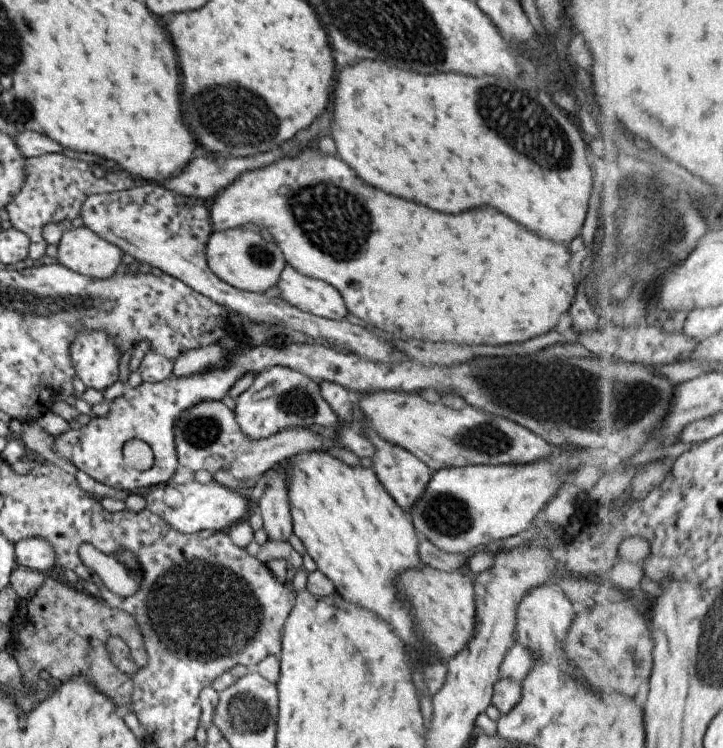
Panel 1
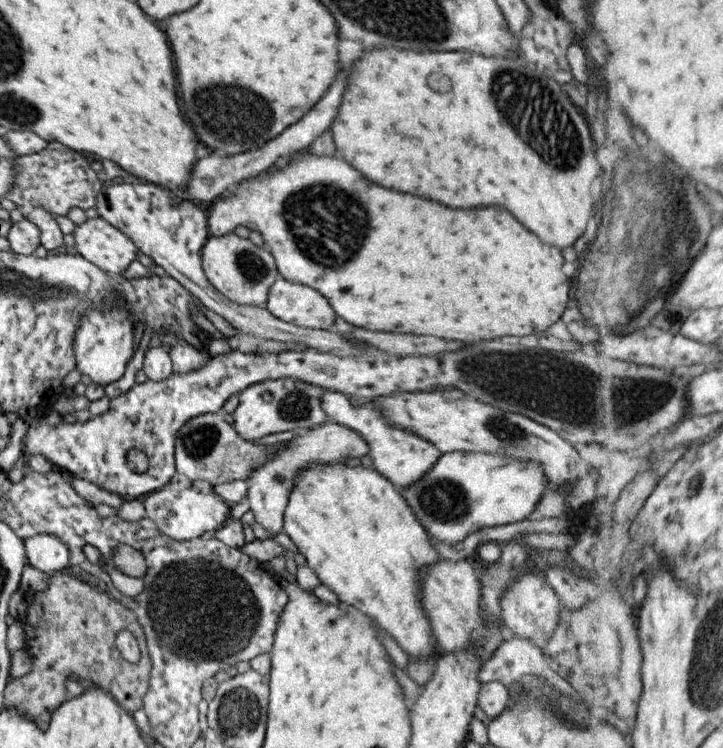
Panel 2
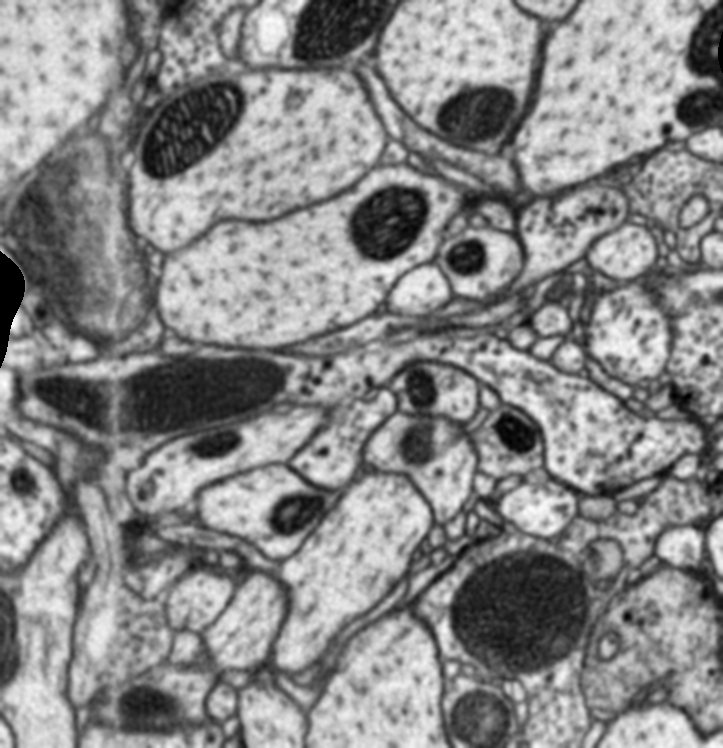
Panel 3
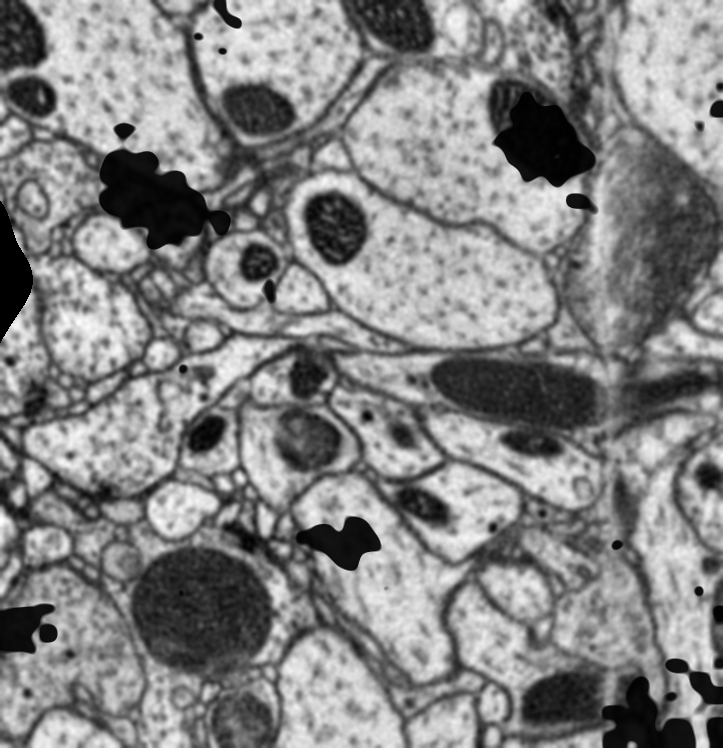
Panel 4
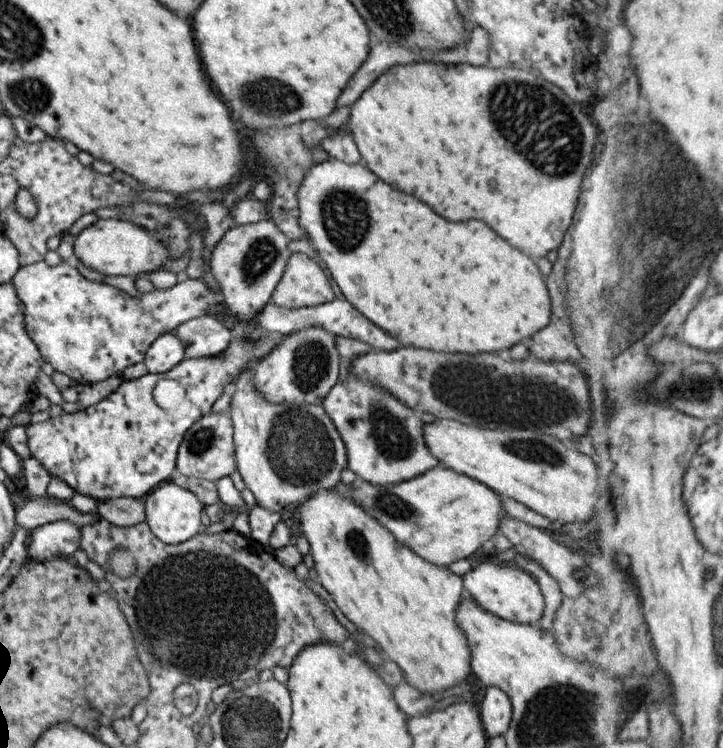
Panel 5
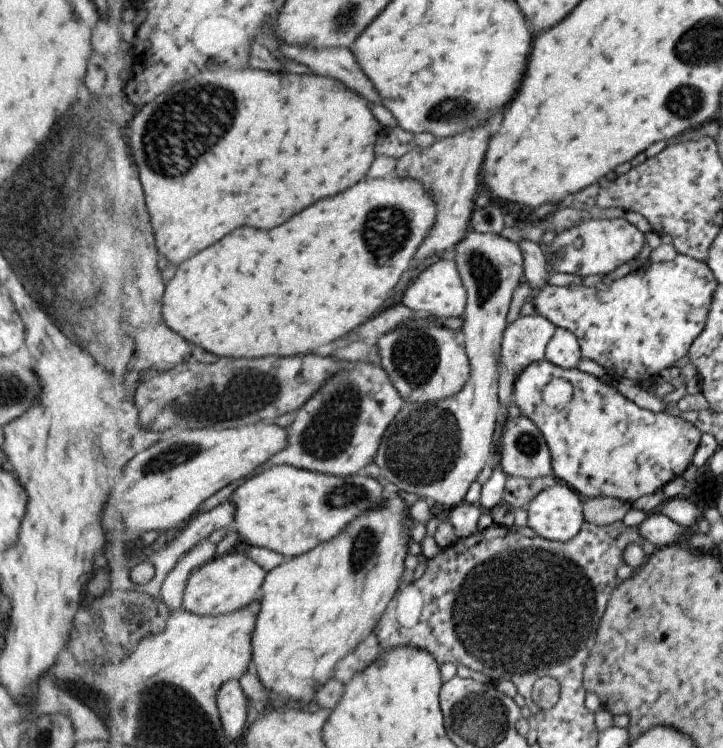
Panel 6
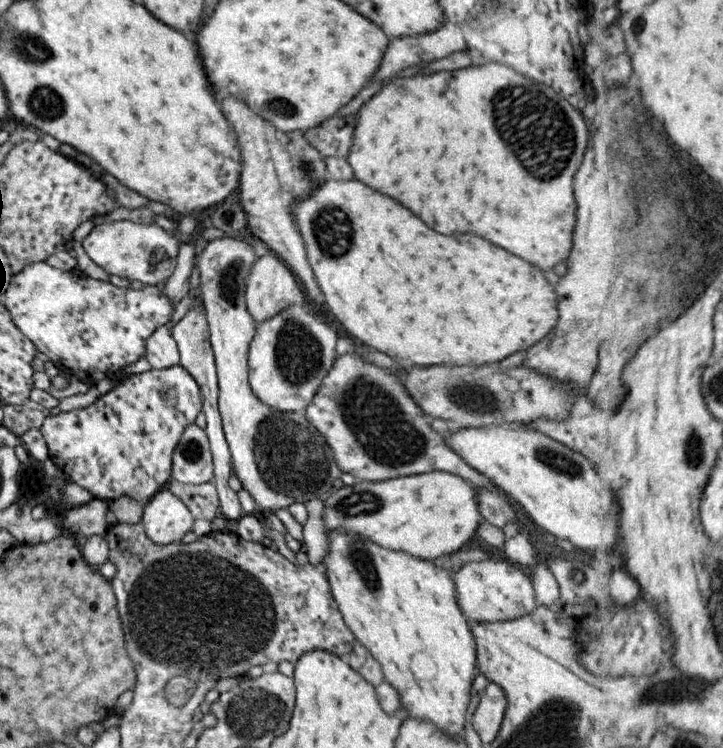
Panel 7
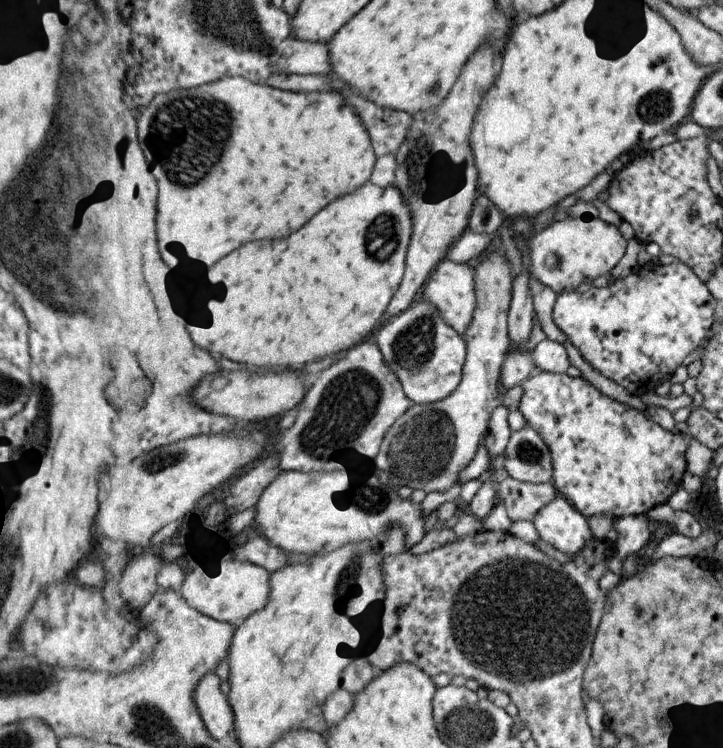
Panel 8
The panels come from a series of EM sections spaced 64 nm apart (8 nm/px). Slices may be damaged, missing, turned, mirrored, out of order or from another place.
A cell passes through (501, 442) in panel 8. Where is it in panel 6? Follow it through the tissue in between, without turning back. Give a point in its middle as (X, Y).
(523, 342)

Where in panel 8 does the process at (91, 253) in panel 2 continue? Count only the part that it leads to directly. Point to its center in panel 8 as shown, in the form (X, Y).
(567, 254)

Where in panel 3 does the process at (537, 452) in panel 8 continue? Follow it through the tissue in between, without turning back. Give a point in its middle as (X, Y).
(508, 445)

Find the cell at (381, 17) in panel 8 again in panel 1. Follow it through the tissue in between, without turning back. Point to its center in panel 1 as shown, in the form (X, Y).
(258, 67)

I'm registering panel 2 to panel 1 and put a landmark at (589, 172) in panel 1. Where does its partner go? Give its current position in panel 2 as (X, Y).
(592, 171)

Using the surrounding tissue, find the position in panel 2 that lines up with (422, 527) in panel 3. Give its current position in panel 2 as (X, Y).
(293, 528)

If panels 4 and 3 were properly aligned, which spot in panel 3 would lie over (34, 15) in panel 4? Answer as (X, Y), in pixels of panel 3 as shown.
(693, 25)

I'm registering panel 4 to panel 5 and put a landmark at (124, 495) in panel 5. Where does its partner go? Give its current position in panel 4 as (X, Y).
(122, 496)

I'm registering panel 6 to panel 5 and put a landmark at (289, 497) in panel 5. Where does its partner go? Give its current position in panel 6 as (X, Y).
(431, 494)

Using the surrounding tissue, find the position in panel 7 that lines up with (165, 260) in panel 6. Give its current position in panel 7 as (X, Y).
(560, 262)

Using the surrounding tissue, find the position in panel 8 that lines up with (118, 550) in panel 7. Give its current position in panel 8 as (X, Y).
(606, 563)

